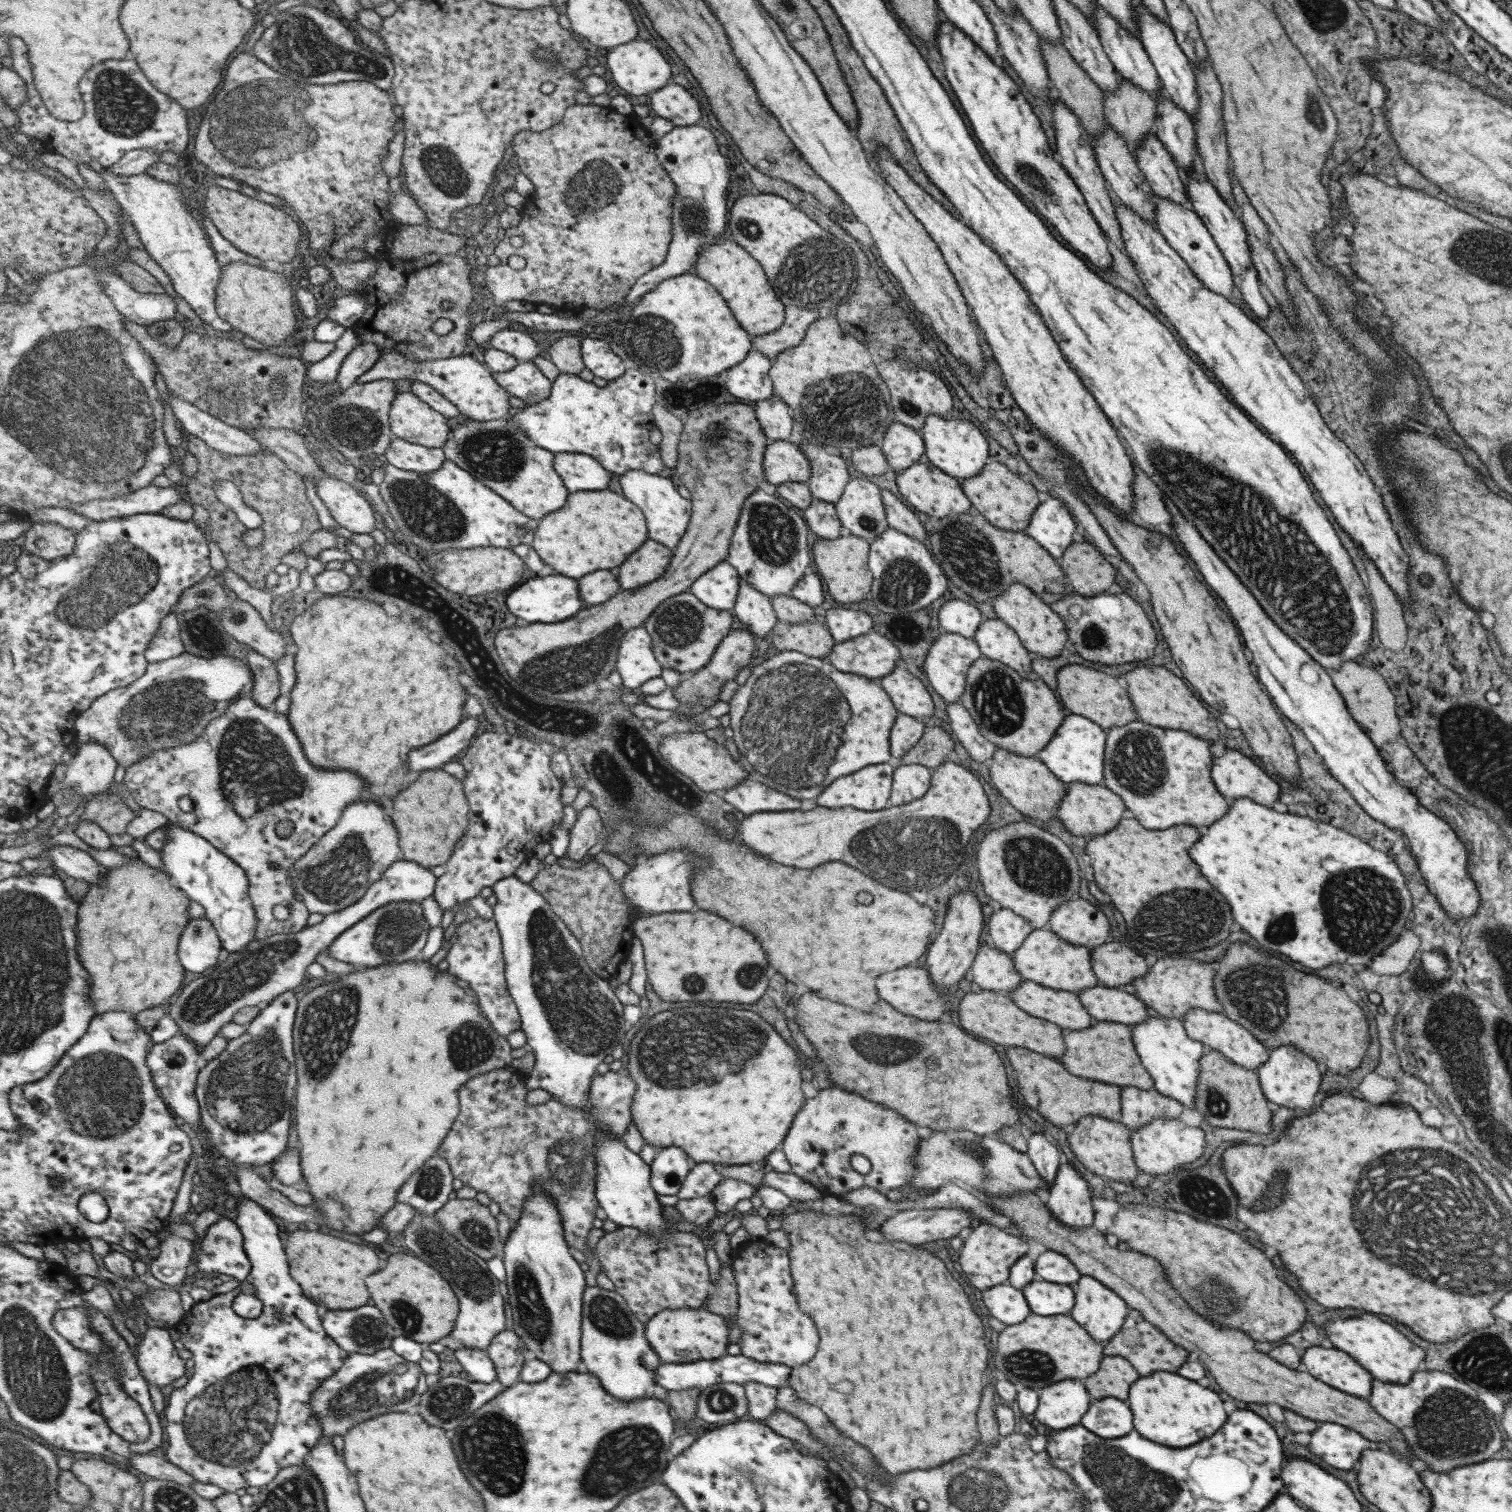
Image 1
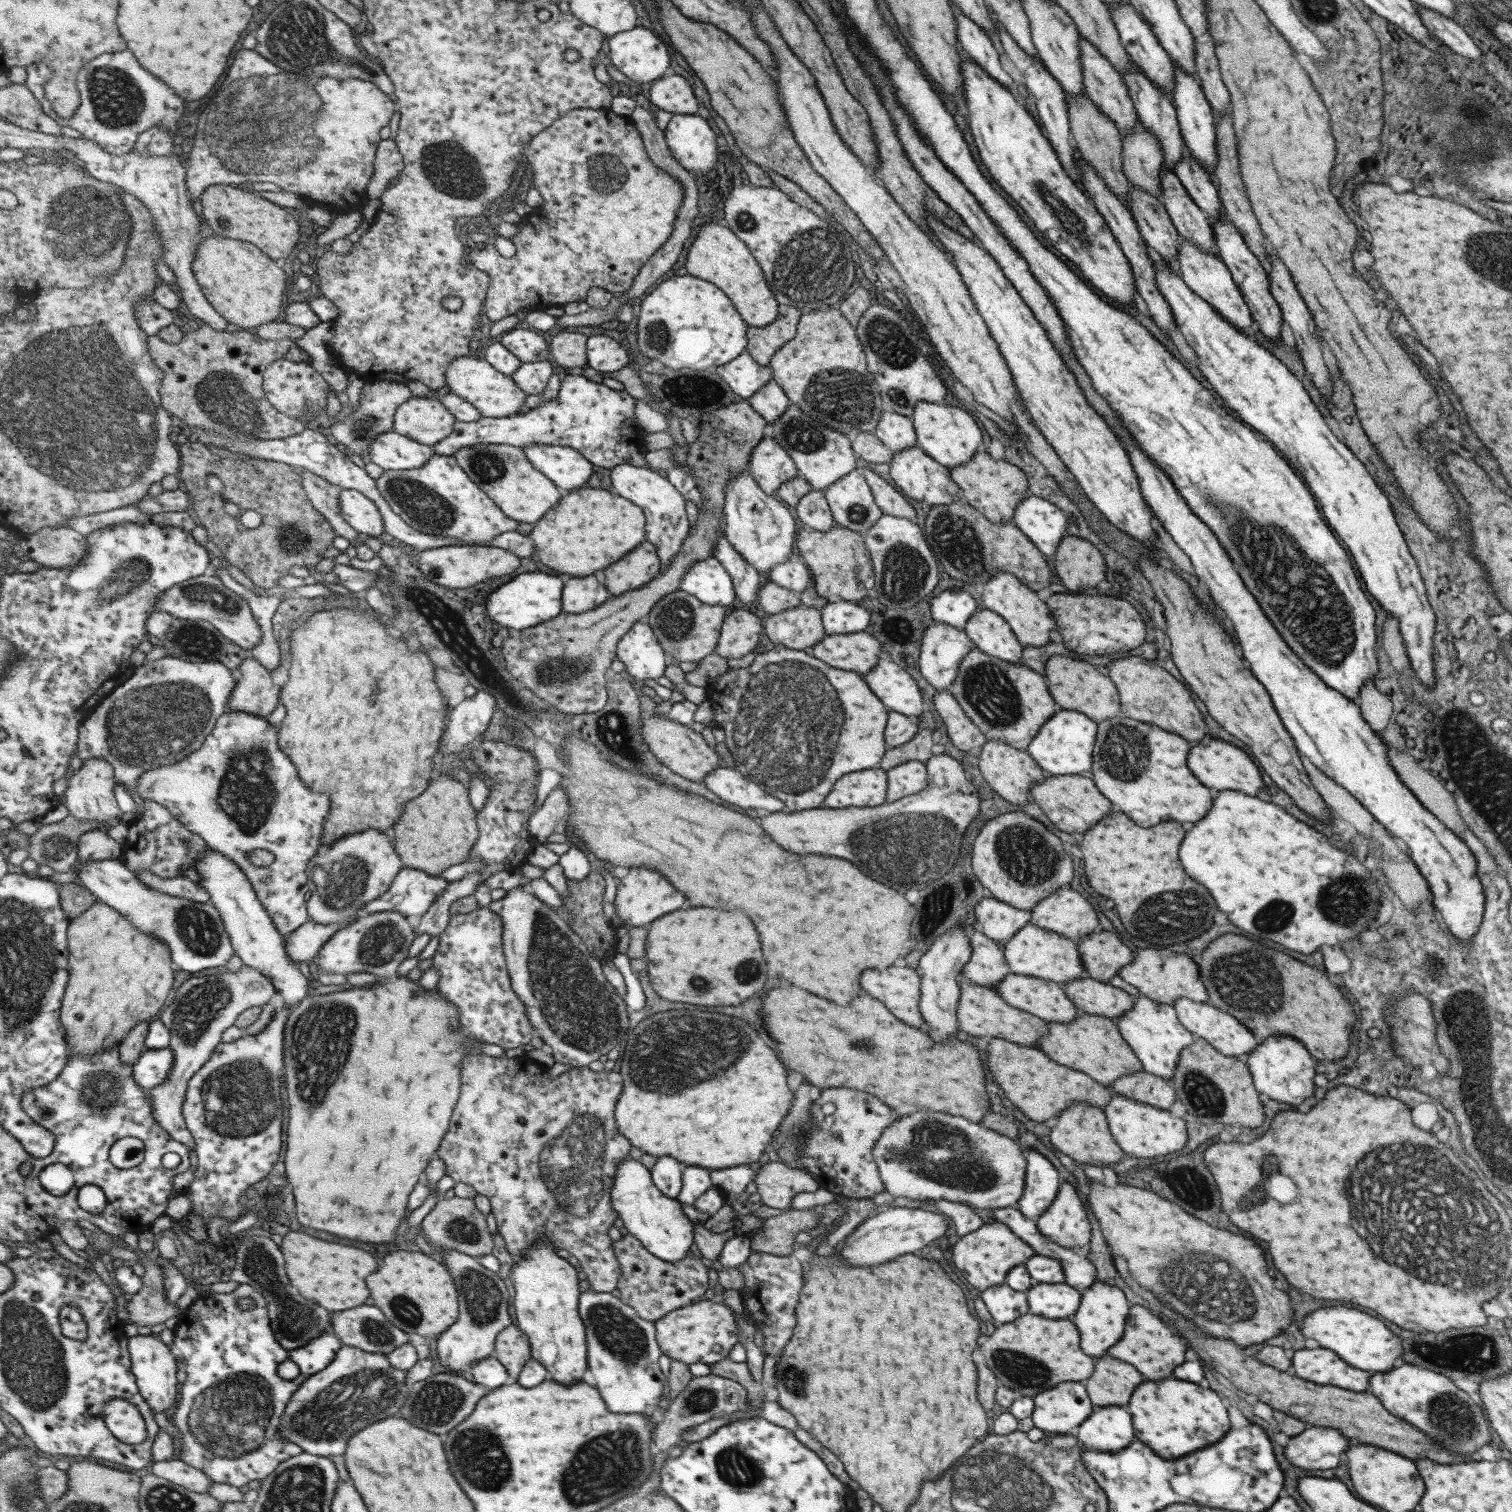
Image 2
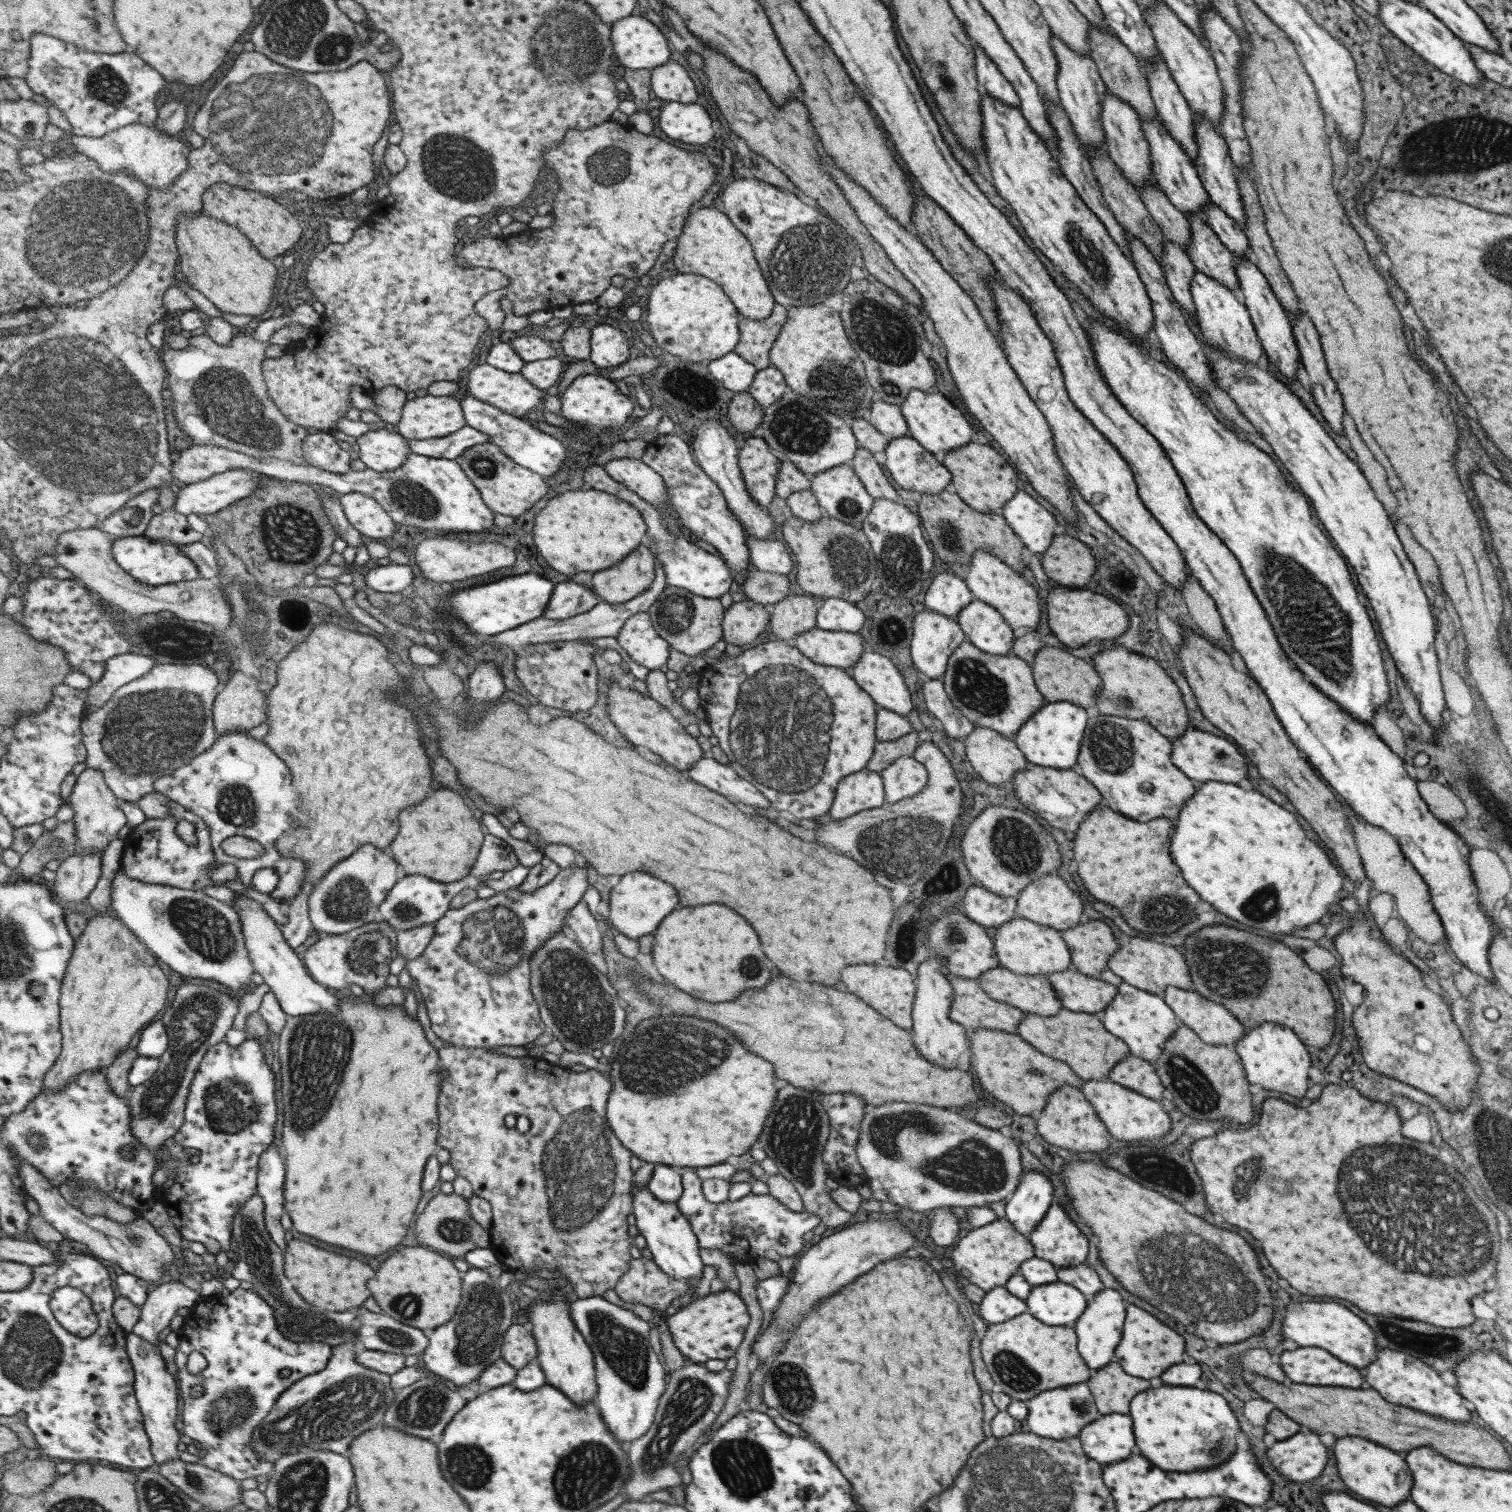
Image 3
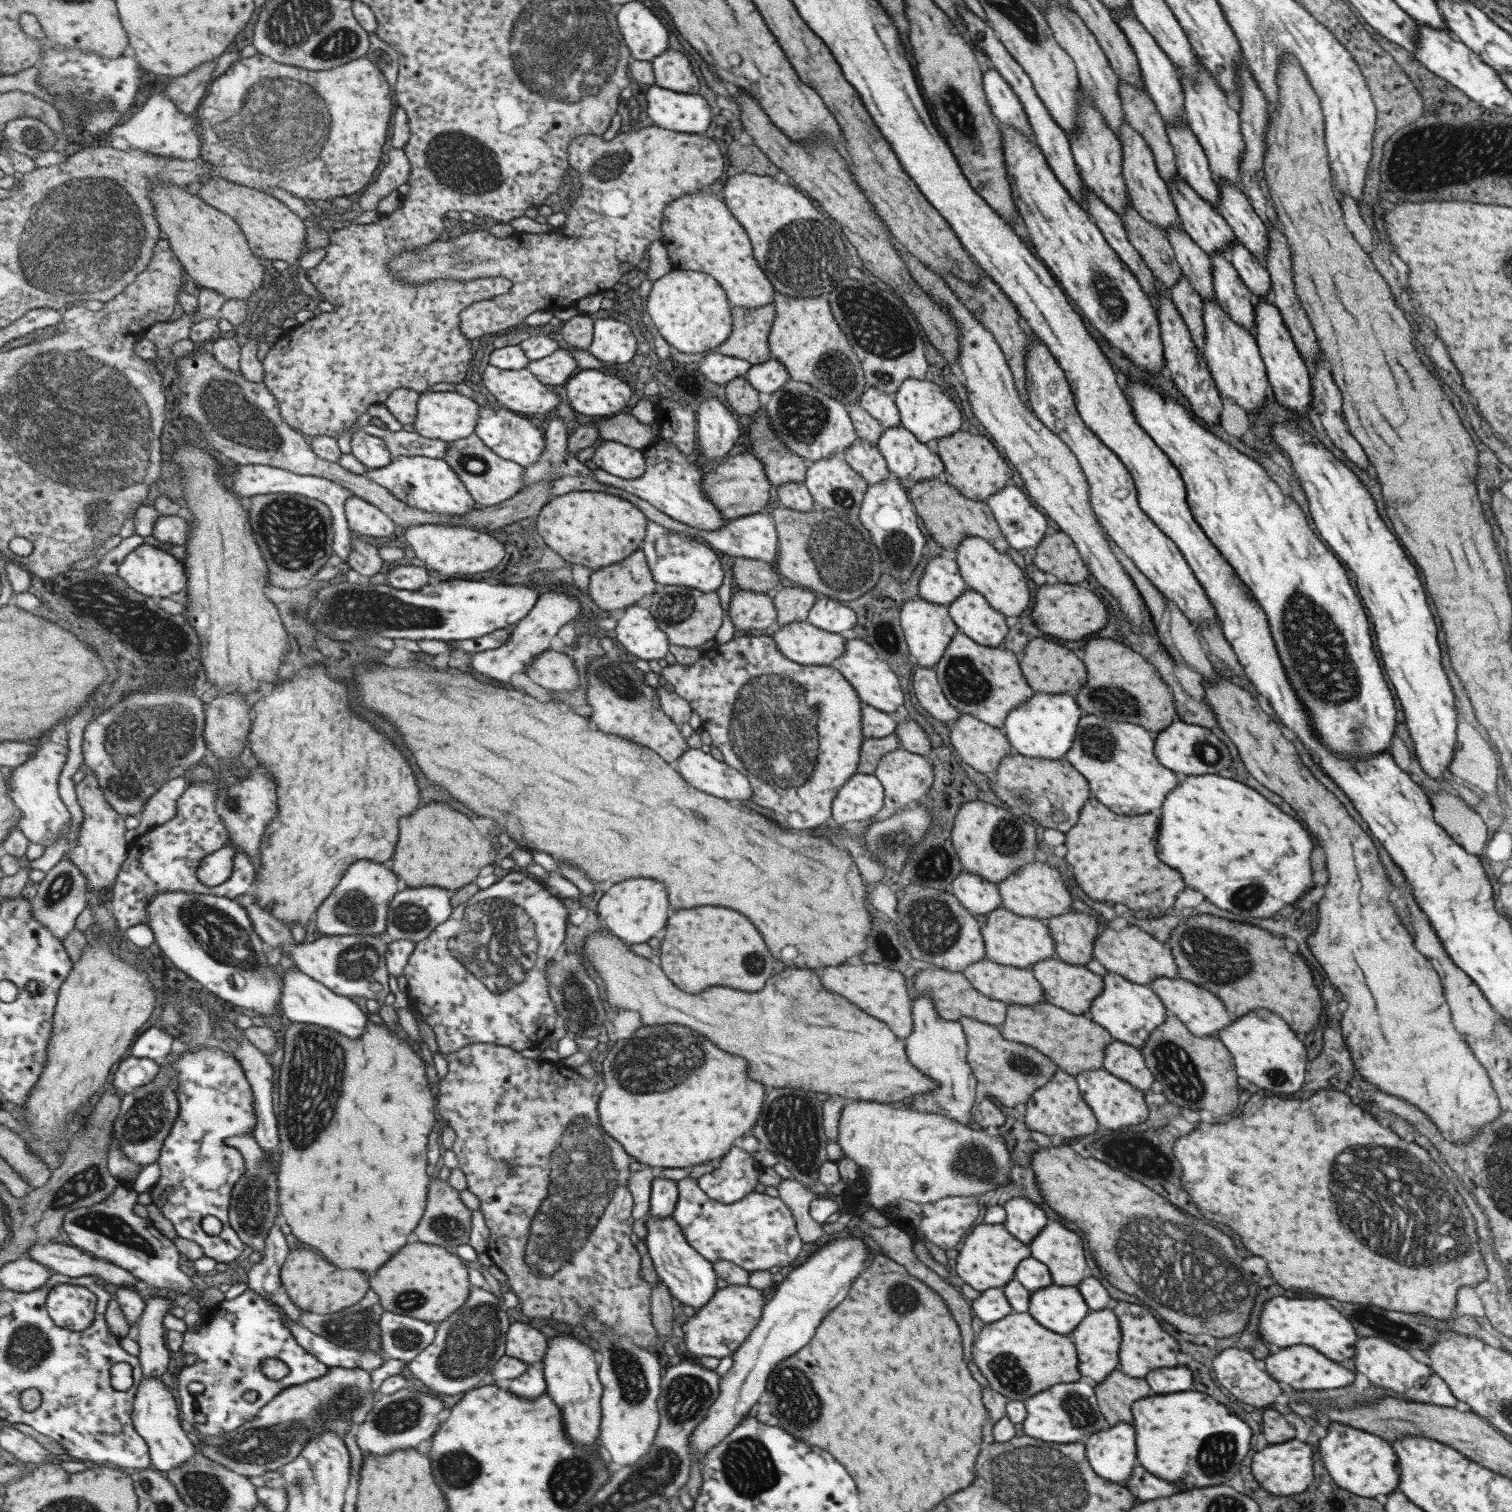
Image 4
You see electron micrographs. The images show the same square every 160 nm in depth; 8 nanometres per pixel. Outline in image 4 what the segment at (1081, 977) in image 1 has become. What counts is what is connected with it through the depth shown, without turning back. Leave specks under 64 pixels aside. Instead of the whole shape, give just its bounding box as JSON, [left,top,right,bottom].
[980,906,1056,969]

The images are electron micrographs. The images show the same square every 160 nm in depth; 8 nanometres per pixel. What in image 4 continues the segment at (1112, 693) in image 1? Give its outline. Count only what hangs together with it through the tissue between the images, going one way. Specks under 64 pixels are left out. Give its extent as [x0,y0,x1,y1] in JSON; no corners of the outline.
[1019,638,1086,694]

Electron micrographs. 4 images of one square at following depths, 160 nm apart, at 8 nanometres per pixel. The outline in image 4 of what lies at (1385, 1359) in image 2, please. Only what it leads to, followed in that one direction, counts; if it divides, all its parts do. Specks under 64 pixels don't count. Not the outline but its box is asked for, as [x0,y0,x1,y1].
[1259,1298,1357,1362]

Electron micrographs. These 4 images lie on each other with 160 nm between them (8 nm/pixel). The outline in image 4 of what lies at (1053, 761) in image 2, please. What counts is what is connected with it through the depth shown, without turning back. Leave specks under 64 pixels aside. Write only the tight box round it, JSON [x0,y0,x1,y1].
[1000,692,1081,761]

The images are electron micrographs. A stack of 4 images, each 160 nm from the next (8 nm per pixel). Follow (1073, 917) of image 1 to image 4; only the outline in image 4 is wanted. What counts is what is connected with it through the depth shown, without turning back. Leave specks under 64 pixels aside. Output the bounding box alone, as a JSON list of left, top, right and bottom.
[996,859,1071,921]

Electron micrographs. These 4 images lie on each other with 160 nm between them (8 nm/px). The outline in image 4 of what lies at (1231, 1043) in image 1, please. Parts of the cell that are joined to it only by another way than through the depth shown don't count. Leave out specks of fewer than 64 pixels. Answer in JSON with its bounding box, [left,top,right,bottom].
[1148,978,1232,1038]

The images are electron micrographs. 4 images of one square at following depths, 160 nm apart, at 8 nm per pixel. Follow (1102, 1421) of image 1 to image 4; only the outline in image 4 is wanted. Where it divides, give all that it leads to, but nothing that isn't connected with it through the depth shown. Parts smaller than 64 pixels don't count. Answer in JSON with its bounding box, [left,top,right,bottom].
[1084,1422,1138,1486]

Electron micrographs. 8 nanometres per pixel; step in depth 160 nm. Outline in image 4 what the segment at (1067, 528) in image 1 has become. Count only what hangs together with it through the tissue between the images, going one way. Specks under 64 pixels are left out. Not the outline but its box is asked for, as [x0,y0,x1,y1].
[985,485,1050,552]

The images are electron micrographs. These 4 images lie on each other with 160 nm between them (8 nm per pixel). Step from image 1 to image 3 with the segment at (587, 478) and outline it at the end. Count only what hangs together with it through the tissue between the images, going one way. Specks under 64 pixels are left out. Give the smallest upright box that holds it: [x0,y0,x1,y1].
[461,396,568,479]

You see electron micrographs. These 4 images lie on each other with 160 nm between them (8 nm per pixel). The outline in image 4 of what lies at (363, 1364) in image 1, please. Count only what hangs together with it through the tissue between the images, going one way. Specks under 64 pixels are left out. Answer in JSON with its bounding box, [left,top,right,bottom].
[187,1367,378,1478]

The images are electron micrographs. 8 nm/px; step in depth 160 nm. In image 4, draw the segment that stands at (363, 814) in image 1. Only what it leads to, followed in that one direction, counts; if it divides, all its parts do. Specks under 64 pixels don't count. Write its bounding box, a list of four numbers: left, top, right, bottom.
[316,860,402,936]

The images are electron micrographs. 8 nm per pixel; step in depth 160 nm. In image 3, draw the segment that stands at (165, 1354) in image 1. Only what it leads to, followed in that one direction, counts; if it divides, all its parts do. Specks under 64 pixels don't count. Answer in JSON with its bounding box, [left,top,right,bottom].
[123,1333,181,1465]

